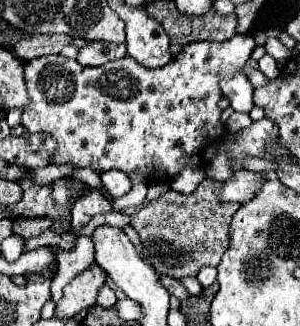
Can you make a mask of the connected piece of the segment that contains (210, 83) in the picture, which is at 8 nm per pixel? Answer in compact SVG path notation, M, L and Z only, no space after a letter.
M235 35L223 43L215 43L215 41L193 41L189 45L183 47L183 51L173 57L165 67L159 67L159 69L147 69L139 63L135 63L135 59L131 57L123 57L123 59L117 59L117 61L111 61L111 63L105 63L105 65L99 65L99 67L83 67L79 65L75 59L67 59L63 55L43 55L43 57L37 57L37 59L31 59L25 63L25 83L27 83L27 93L31 95L31 107L27 111L23 111L23 121L21 125L29 129L29 133L35 133L35 131L47 131L49 135L53 135L57 139L57 151L53 155L53 163L61 165L61 163L73 163L75 167L93 167L95 171L103 173L107 169L119 169L127 175L133 175L133 173L143 173L143 179L147 183L155 181L155 179L173 179L175 175L181 173L181 169L185 167L205 167L207 161L211 161L215 157L215 153L219 153L219 149L225 149L229 153L229 163L231 163L231 169L233 171L241 171L243 169L243 159L245 157L259 157L259 159L265 159L269 155L269 147L277 141L277 127L273 121L269 119L261 119L261 121L255 121L253 125L243 129L243 131L237 131L233 133L233 139L231 135L227 133L227 129L223 127L221 123L221 109L219 109L219 100L221 99L221 87L219 87L219 81L225 79L225 77L231 77L233 73L241 71L247 63L247 59L251 57L255 49L255 39L251 35Z

